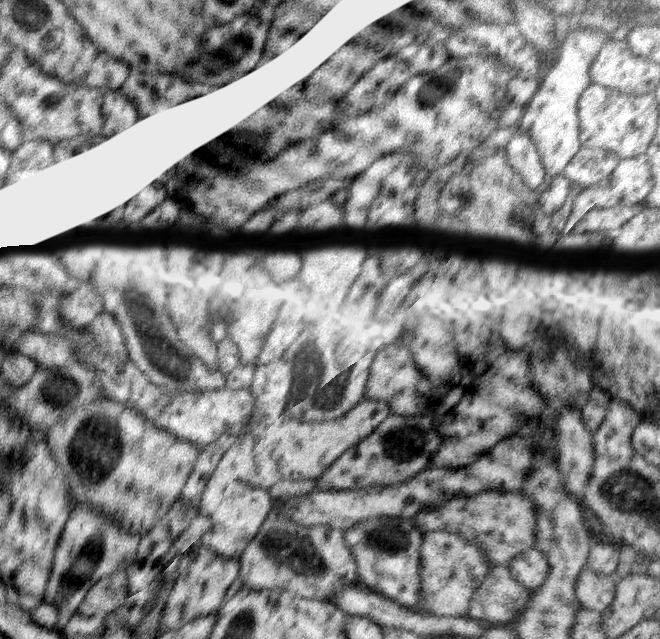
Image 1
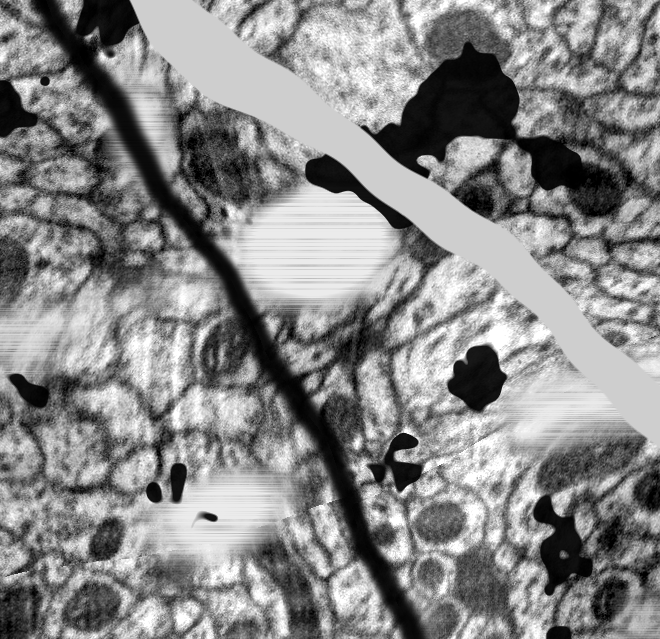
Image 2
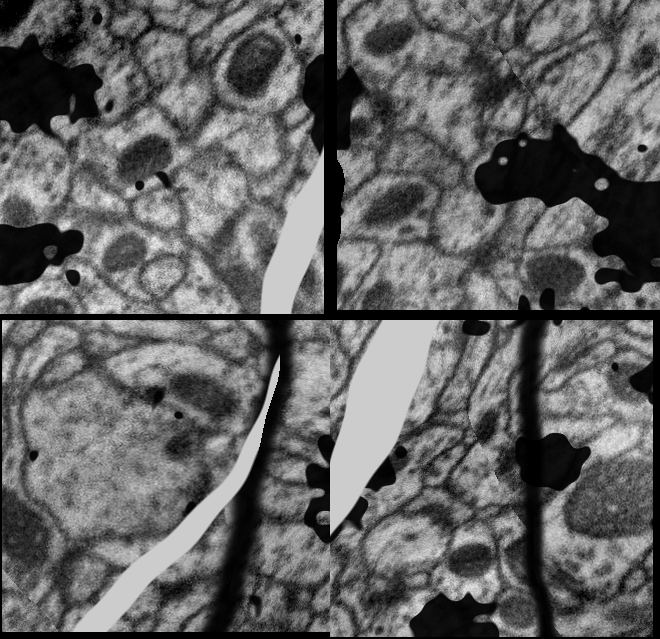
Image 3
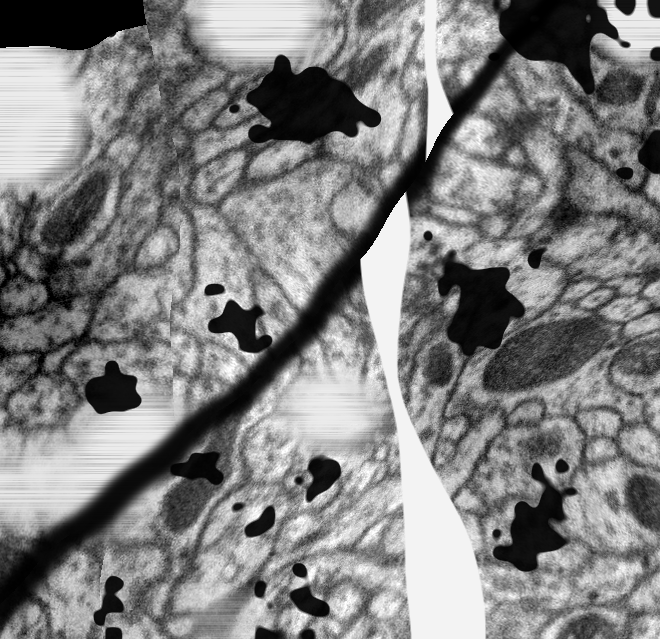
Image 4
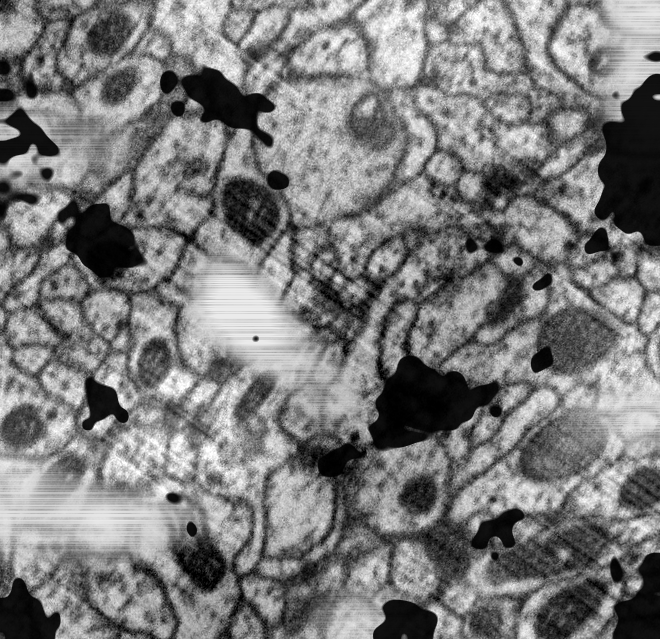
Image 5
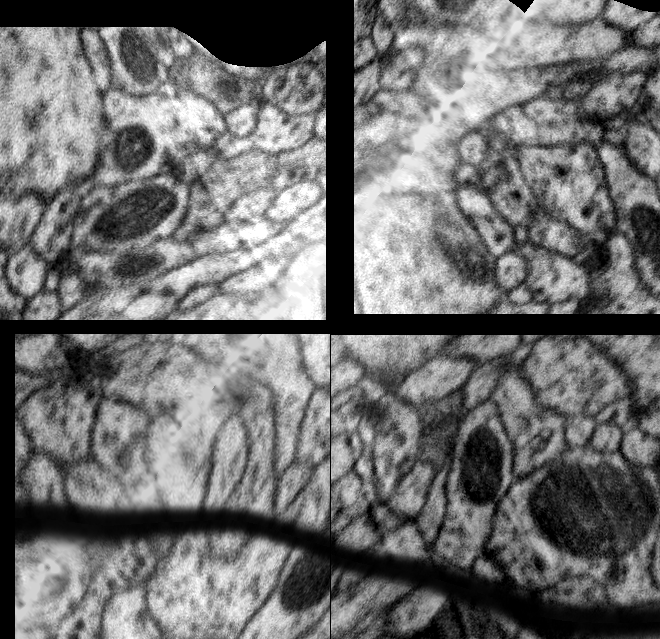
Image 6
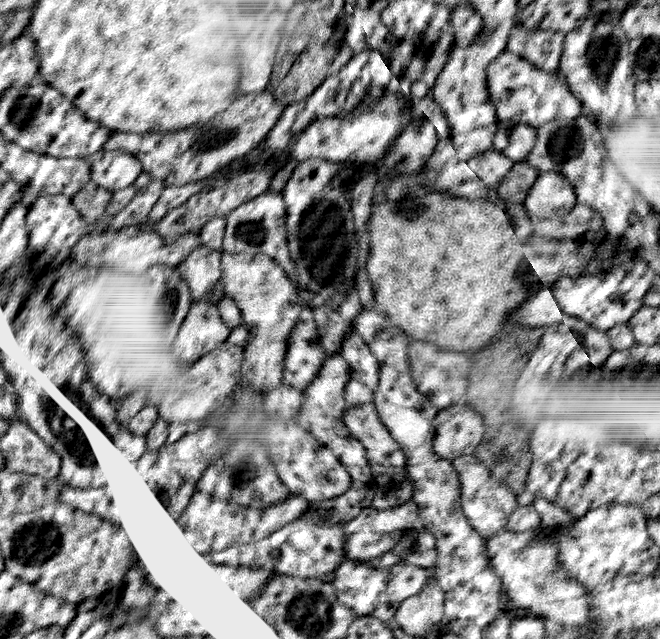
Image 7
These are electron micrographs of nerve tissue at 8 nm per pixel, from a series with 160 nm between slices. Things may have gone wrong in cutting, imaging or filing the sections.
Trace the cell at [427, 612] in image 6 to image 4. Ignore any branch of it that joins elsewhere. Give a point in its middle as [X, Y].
[529, 458]

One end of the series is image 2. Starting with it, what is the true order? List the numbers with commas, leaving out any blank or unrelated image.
2, 3, 5, 4, 6, 1, 7

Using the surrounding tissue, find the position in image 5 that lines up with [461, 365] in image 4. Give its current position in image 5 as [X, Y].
[505, 339]

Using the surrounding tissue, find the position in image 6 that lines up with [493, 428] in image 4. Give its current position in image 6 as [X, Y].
[541, 582]

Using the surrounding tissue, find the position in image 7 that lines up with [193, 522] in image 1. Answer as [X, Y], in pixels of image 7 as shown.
[126, 596]

